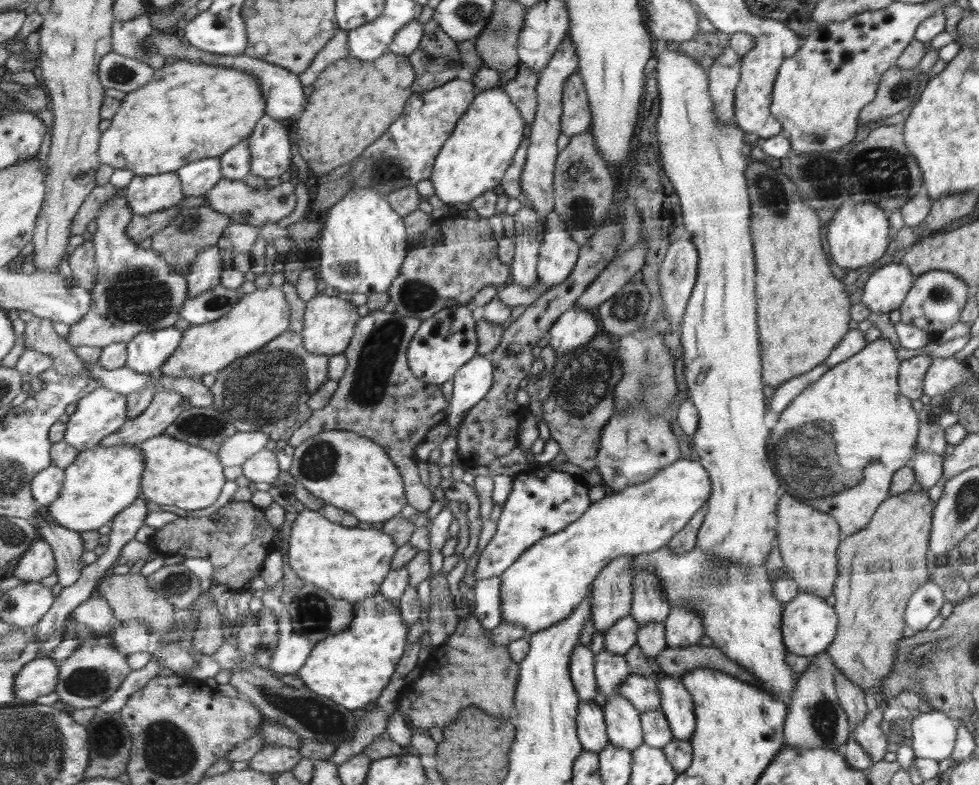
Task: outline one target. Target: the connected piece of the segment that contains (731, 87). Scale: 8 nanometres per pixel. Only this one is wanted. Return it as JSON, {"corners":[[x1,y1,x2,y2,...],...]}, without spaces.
{"corners":[[728,46,710,68,710,96,720,124,735,125,735,88,740,81,741,57]]}

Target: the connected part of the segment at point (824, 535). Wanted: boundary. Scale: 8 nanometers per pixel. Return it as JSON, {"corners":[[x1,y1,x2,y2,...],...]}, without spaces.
{"corners":[[784,492,778,504,778,544,785,570,798,582,798,588,828,598,838,578,838,545,841,527,836,518,812,508,790,493]]}

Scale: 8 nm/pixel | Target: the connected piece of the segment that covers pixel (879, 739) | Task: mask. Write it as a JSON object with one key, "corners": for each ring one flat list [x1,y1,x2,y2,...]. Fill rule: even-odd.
{"corners":[[869,707,862,722,852,728,851,736,863,749,866,749,866,753,872,757,872,763,882,760,888,752,888,738,880,727,883,711,882,707]]}

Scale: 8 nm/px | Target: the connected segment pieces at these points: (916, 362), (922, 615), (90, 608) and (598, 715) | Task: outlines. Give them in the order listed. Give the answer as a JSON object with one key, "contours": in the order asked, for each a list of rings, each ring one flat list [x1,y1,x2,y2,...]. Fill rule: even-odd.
{"contours":[[[925,354,903,360,898,385,901,386,901,393,910,400,915,401,922,397,924,377,932,362,933,359]],[[926,581,921,588,918,588,918,596,916,592,913,593,906,608,906,624,915,631,926,630,926,627,933,618,938,616,945,598,942,587,938,586,934,581]],[[104,597,90,599,83,603,72,615,73,620,83,622,99,636,111,636,117,620,114,608]],[[581,702,576,721,577,736,584,750,599,753,609,746,604,710,596,702]]]}

